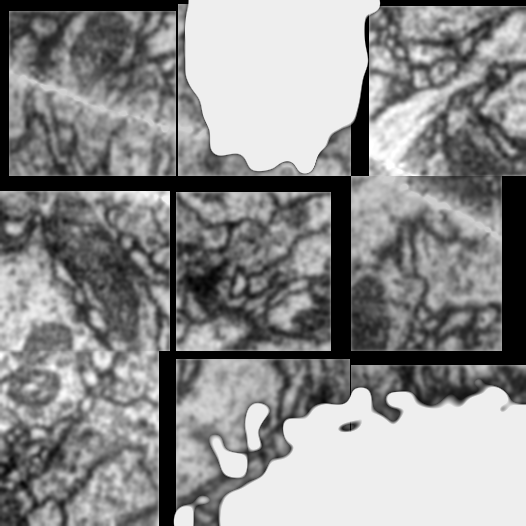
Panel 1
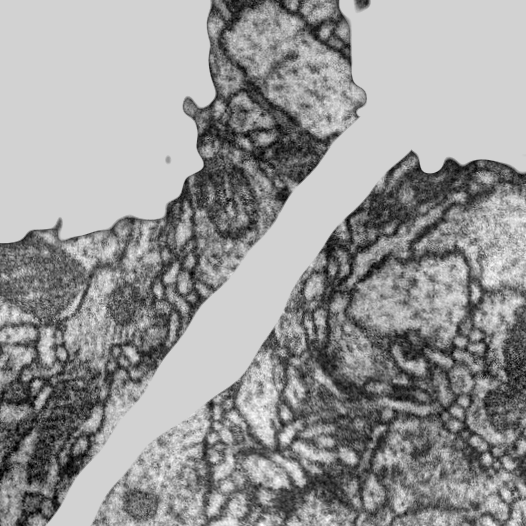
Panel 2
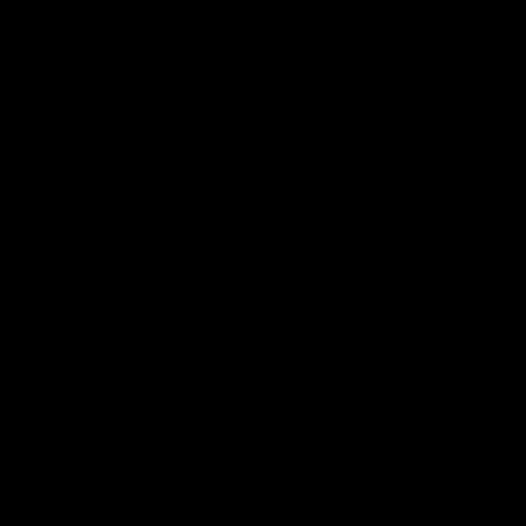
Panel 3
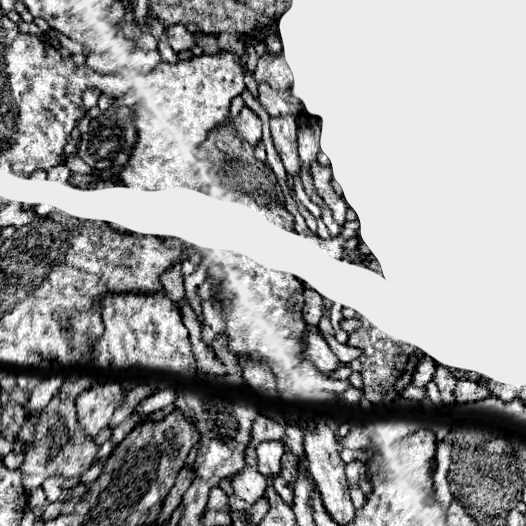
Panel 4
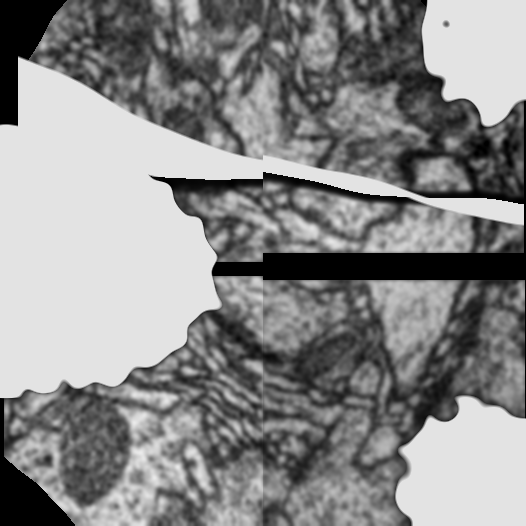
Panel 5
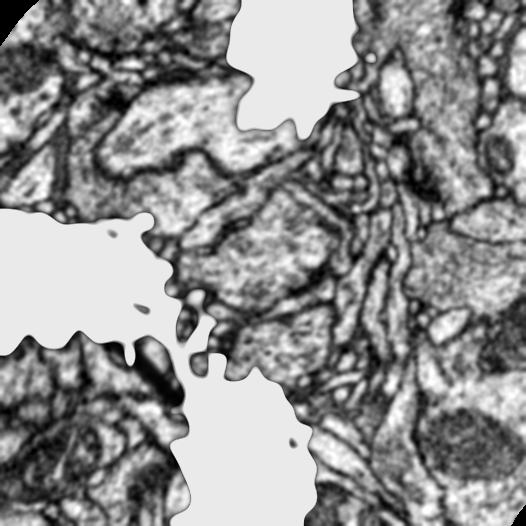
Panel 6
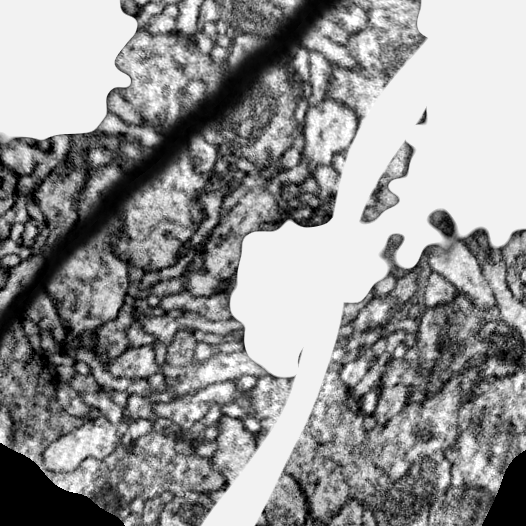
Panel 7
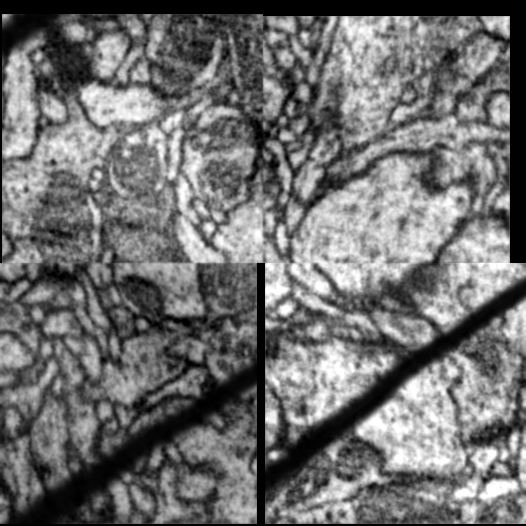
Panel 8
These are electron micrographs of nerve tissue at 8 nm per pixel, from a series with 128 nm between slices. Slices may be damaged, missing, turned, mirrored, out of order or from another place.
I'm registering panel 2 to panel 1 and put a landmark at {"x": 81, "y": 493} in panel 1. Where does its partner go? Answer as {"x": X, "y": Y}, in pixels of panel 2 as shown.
{"x": 457, "y": 505}

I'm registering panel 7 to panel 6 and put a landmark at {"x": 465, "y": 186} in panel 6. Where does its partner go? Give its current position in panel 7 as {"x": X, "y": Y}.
{"x": 207, "y": 473}

